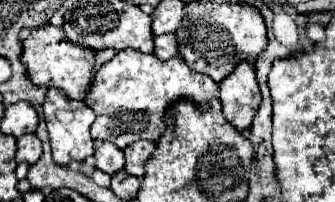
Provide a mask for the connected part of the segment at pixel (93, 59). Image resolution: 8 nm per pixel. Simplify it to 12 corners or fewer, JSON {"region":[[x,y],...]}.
{"region":[[54,25],[24,29],[22,61],[38,87],[86,99],[114,49],[92,51]]}

